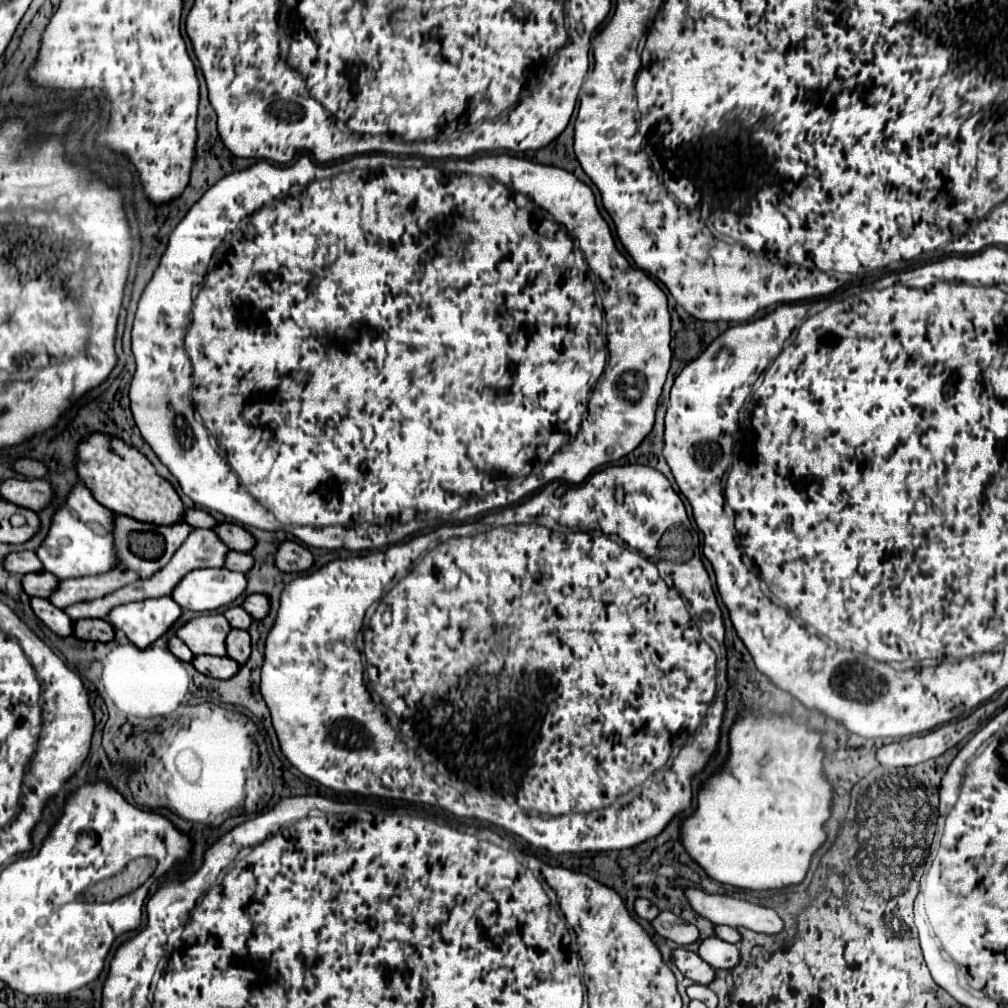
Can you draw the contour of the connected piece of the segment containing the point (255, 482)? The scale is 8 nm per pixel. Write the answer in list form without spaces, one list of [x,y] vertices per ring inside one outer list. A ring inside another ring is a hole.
[[[303,153],[303,155],[299,155],[299,159],[297,159],[297,163],[295,163],[295,165],[293,165],[293,167],[275,167],[275,165],[271,165],[271,163],[267,163],[267,161],[259,161],[259,163],[255,163],[255,165],[251,165],[251,167],[247,167],[247,169],[243,169],[243,171],[235,171],[235,173],[231,173],[231,175],[227,175],[227,177],[223,177],[223,179],[219,179],[219,181],[217,181],[217,183],[215,183],[215,185],[213,185],[213,187],[211,187],[211,189],[209,189],[209,191],[207,191],[207,193],[205,193],[205,195],[203,195],[203,197],[201,197],[201,199],[199,199],[199,201],[197,201],[197,203],[195,203],[195,205],[193,205],[193,207],[191,207],[191,209],[189,209],[189,213],[187,213],[187,215],[185,215],[185,217],[183,217],[183,221],[181,221],[181,223],[179,223],[179,225],[177,225],[177,227],[175,227],[175,231],[173,231],[173,233],[171,233],[171,237],[169,237],[169,245],[167,245],[167,251],[165,251],[165,253],[163,253],[163,257],[161,257],[161,263],[159,263],[159,267],[157,267],[157,271],[155,271],[155,273],[153,273],[153,277],[151,277],[151,281],[149,281],[149,283],[147,283],[147,287],[145,287],[145,291],[143,291],[143,295],[141,295],[141,299],[139,299],[139,305],[137,305],[137,313],[135,313],[135,323],[133,323],[133,331],[131,331],[131,351],[133,351],[133,355],[135,355],[135,365],[137,365],[137,369],[135,369],[135,375],[133,375],[133,379],[131,379],[131,387],[129,387],[129,401],[131,401],[131,413],[133,413],[133,419],[135,419],[135,423],[137,423],[137,427],[139,427],[139,431],[141,431],[141,435],[143,435],[143,439],[145,439],[145,441],[147,441],[147,443],[149,443],[149,447],[151,447],[151,449],[153,449],[153,451],[155,451],[155,455],[157,455],[157,457],[159,457],[159,461],[161,461],[161,463],[163,463],[163,465],[165,465],[165,467],[167,467],[167,469],[169,469],[169,471],[171,471],[171,473],[173,473],[173,475],[175,475],[175,479],[177,479],[177,481],[179,481],[179,485],[181,485],[181,489],[183,489],[183,493],[185,493],[185,495],[187,495],[187,497],[189,497],[189,499],[191,499],[191,501],[195,501],[195,503],[197,503],[197,505],[201,505],[201,507],[207,507],[207,509],[213,509],[213,511],[219,511],[219,513],[223,513],[223,515],[225,515],[225,517],[231,517],[231,519],[235,519],[235,521],[237,521],[237,523],[243,523],[243,525],[251,525],[251,527],[256,527],[256,528],[257,528],[257,529],[261,529],[261,530],[265,530],[265,531],[279,531],[279,529],[281,529],[281,531],[287,531],[287,533],[293,533],[293,535],[295,535],[295,537],[297,537],[297,539],[299,539],[299,541],[303,541],[303,543],[305,543],[305,545],[309,545],[309,547],[319,547],[319,549],[347,549],[347,551],[365,551],[365,549],[383,549],[383,547],[387,547],[387,545],[389,545],[389,543],[397,543],[397,541],[401,541],[401,539],[405,539],[405,537],[407,537],[407,535],[411,535],[411,533],[415,533],[415,531],[419,531],[419,529],[423,529],[423,527],[435,527],[435,525],[439,525],[439,523],[445,523],[445,521],[452,521],[452,522],[462,522],[462,521],[466,521],[466,520],[468,520],[468,519],[470,519],[470,518],[475,518],[475,517],[477,517],[477,516],[479,516],[479,515],[482,515],[482,514],[485,514],[485,509],[487,509],[487,511],[491,511],[491,509],[495,509],[495,507],[507,507],[507,505],[511,505],[511,503],[517,503],[517,501],[521,501],[521,499],[523,499],[523,497],[525,497],[525,495],[529,495],[529,493],[533,493],[533,491],[535,491],[535,489],[541,489],[541,487],[543,487],[543,485],[547,485],[547,483],[549,483],[549,481],[555,481],[555,479],[559,479],[559,481],[561,481],[561,479],[563,479],[563,481],[567,481],[567,483],[583,483],[583,481],[585,481],[585,479],[587,479],[587,477],[589,477],[589,475],[591,475],[591,471],[595,471],[595,469],[597,469],[597,467],[601,467],[601,465],[607,465],[607,463],[611,463],[611,461],[617,461],[617,459],[621,459],[621,457],[625,457],[625,455],[629,455],[629,453],[631,453],[631,451],[633,451],[633,449],[635,449],[635,447],[637,447],[637,445],[639,445],[639,443],[641,443],[641,441],[643,441],[643,439],[645,439],[645,437],[647,437],[647,435],[649,435],[649,433],[651,433],[651,429],[653,429],[653,423],[655,423],[655,411],[657,411],[657,401],[659,401],[659,395],[661,395],[661,387],[663,387],[663,383],[665,383],[665,377],[667,377],[667,371],[669,371],[669,363],[671,363],[671,359],[672,359],[672,357],[673,357],[673,350],[672,350],[672,348],[671,348],[671,341],[672,341],[672,335],[671,335],[671,333],[669,333],[669,323],[671,323],[671,317],[669,317],[669,309],[667,309],[667,297],[665,297],[665,293],[663,293],[663,291],[661,291],[661,289],[659,289],[659,285],[657,285],[657,283],[655,283],[655,281],[653,281],[653,279],[651,279],[651,277],[647,277],[647,275],[645,275],[645,273],[643,273],[643,271],[641,271],[641,269],[637,269],[637,267],[633,267],[633,265],[629,265],[629,261],[627,261],[627,259],[625,259],[625,257],[623,257],[623,255],[621,255],[621,253],[619,253],[619,251],[617,251],[617,247],[615,247],[615,241],[613,241],[613,235],[611,235],[611,229],[609,229],[609,225],[607,225],[607,223],[605,223],[605,219],[603,219],[603,217],[601,217],[601,213],[599,213],[599,209],[597,209],[597,203],[595,203],[595,195],[593,195],[593,191],[591,191],[591,187],[587,187],[587,185],[585,185],[585,183],[581,183],[581,181],[579,181],[579,179],[577,179],[577,177],[575,177],[575,175],[573,175],[573,173],[569,173],[569,171],[565,171],[565,169],[559,169],[559,167],[553,167],[553,165],[541,165],[541,163],[533,163],[533,161],[527,161],[527,159],[525,159],[525,158],[521,158],[521,157],[520,157],[520,158],[519,158],[519,157],[518,157],[518,156],[516,156],[516,155],[509,155],[509,154],[508,154],[508,153],[502,153],[502,154],[494,154],[494,155],[492,155],[492,154],[484,154],[484,155],[483,155],[483,157],[475,157],[475,161],[469,161],[469,159],[463,159],[463,161],[461,161],[461,159],[423,159],[423,157],[407,157],[407,159],[399,159],[399,157],[385,157],[385,155],[359,155],[359,157],[353,157],[353,159],[349,159],[349,161],[345,161],[345,163],[335,163],[335,165],[321,165],[321,163],[315,163],[315,161],[313,161],[313,159],[311,159],[311,157],[309,157],[309,155],[307,155],[307,153]],[[189,361],[191,361],[191,381],[193,381],[193,397],[195,397],[195,403],[199,403],[199,421],[201,421],[201,423],[203,423],[203,425],[205,425],[205,427],[203,427],[203,425],[201,425],[201,423],[199,423],[199,421],[197,421],[197,419],[195,419],[195,407],[193,407],[193,401],[191,401],[191,397],[189,397],[189,391],[191,391],[191,381],[189,381]],[[235,363],[237,363],[237,385],[233,385],[233,387],[231,387],[231,383],[233,383],[233,381],[231,381],[231,377],[235,377],[235,369],[233,369],[233,365],[235,365]],[[231,421],[233,421],[233,423],[235,423],[235,421],[239,421],[239,423],[241,423],[241,425],[237,425],[237,427],[233,427],[233,425],[231,425]]]

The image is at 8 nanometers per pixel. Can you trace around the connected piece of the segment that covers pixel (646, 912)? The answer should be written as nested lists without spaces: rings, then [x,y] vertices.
[[[635,899],[635,913],[641,917],[641,919],[647,919],[647,921],[653,921],[653,917],[657,917],[657,913],[659,913],[659,909],[651,903],[651,901],[647,901],[647,899]]]

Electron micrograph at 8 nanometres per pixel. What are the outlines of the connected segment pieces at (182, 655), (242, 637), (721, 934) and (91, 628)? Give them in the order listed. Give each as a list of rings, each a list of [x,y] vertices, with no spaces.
[[[171,637],[171,639],[167,641],[167,647],[169,647],[169,651],[171,651],[177,659],[181,659],[181,661],[191,661],[191,659],[193,659],[193,653],[189,651],[189,647],[187,647],[181,639],[177,639],[177,637]]]
[[[231,629],[227,635],[227,641],[225,641],[225,647],[227,647],[227,655],[231,659],[235,659],[239,665],[243,665],[251,653],[249,633],[243,629]]]
[[[715,925],[715,935],[727,943],[737,943],[741,939],[741,935],[737,933],[737,929],[733,927],[725,927],[725,925]]]
[[[79,619],[73,623],[73,635],[83,641],[111,641],[115,631],[105,619]]]

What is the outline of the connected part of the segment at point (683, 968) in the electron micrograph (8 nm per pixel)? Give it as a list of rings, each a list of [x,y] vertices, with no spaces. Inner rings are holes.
[[[677,947],[673,949],[673,963],[675,967],[689,979],[693,979],[695,983],[711,983],[713,981],[713,975],[715,975],[715,969],[711,965],[707,965],[697,953],[693,951],[687,951],[683,947]]]

